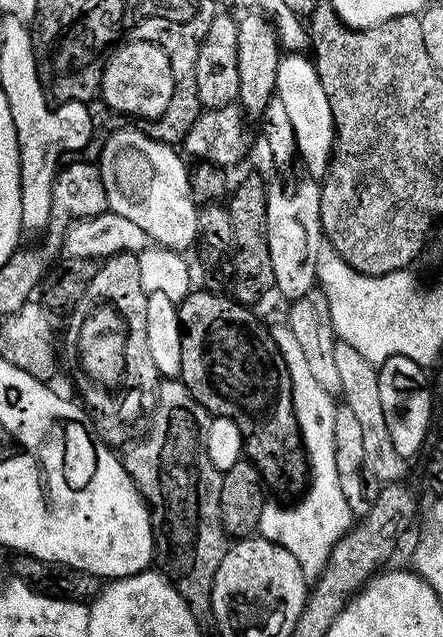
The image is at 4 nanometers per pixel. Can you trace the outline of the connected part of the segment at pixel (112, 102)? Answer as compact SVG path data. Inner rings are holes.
M133 41L122 44L113 50L104 68L100 99L117 112L156 120L176 97L173 72L168 54L155 43Z

